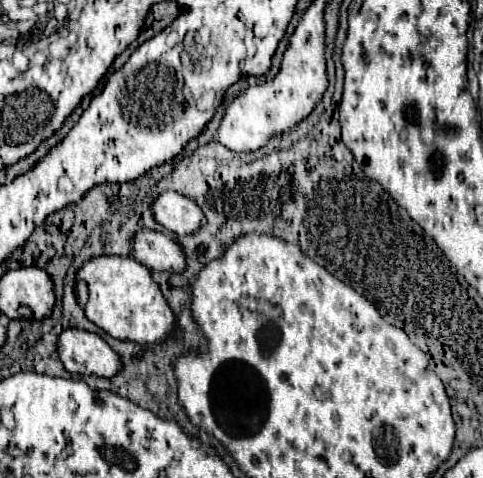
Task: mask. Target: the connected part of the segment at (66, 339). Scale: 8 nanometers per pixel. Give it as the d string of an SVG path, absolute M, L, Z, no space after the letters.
M66 329L58 339L58 355L66 371L78 375L114 377L122 369L120 355L96 333Z

